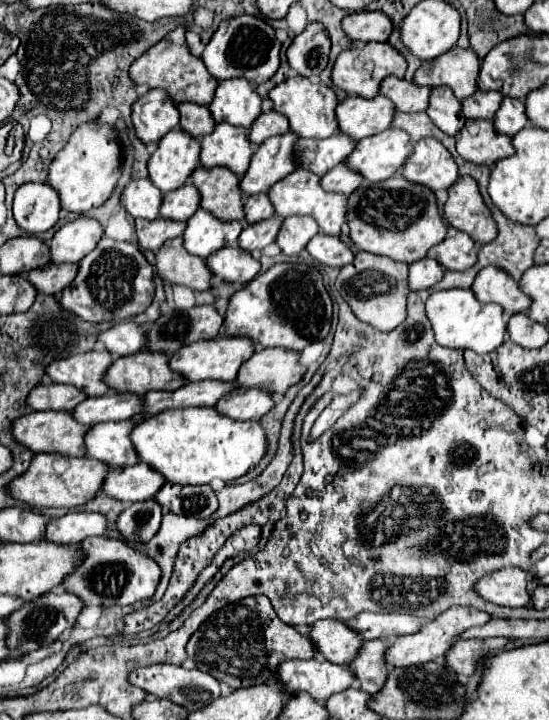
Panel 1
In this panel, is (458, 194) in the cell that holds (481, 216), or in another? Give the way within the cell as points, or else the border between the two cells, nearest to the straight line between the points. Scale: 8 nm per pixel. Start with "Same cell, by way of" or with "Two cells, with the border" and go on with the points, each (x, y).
Same cell, by way of (473, 200)

